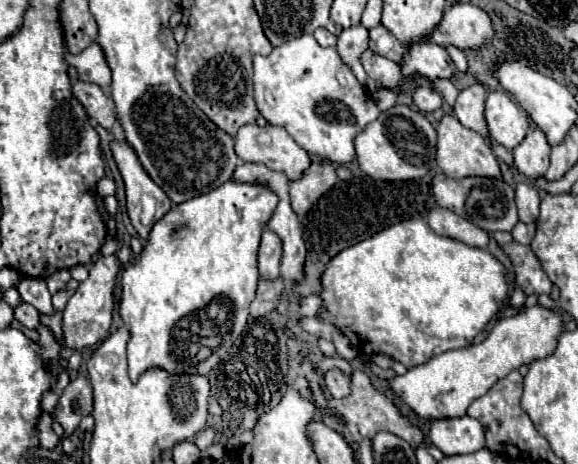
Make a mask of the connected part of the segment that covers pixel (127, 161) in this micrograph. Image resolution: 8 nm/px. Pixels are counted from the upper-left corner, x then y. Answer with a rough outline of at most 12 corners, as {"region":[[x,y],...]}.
{"region":[[113,142],[127,212],[147,242],[171,200],[145,174],[127,142]]}

